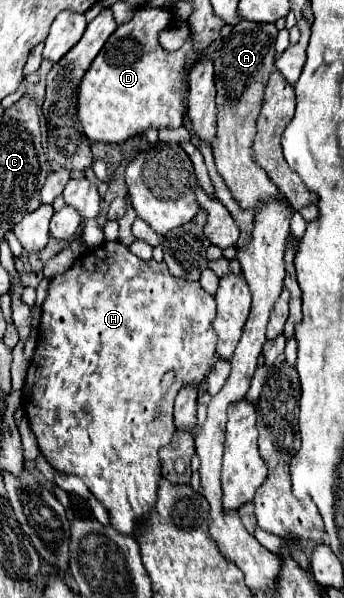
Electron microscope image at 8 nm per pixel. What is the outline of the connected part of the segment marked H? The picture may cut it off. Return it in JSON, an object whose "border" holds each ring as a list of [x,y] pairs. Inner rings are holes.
{"border":[[[106,242],[100,248],[92,248],[90,252],[78,256],[70,270],[66,270],[64,274],[58,274],[50,280],[48,296],[42,304],[42,318],[40,318],[40,328],[38,328],[36,352],[34,352],[32,362],[30,362],[30,368],[28,368],[26,384],[22,388],[24,410],[26,410],[26,416],[30,420],[30,428],[38,440],[40,452],[48,460],[48,464],[58,472],[74,474],[74,476],[82,478],[82,482],[88,486],[88,490],[92,494],[96,494],[96,498],[106,506],[106,510],[110,514],[110,524],[122,534],[134,536],[138,518],[144,518],[150,512],[150,508],[156,504],[156,488],[158,488],[158,482],[162,478],[160,462],[158,462],[158,450],[162,446],[170,444],[170,438],[174,432],[172,404],[174,404],[178,390],[186,384],[192,384],[192,382],[200,384],[216,360],[216,332],[212,328],[214,318],[216,318],[214,296],[206,294],[198,282],[186,282],[186,280],[170,276],[164,262],[156,262],[156,260],[142,262],[138,256],[134,256],[120,242]],[[166,372],[174,372],[174,384],[172,384],[172,390],[168,390],[168,392],[164,392],[160,386],[162,376]]]}

